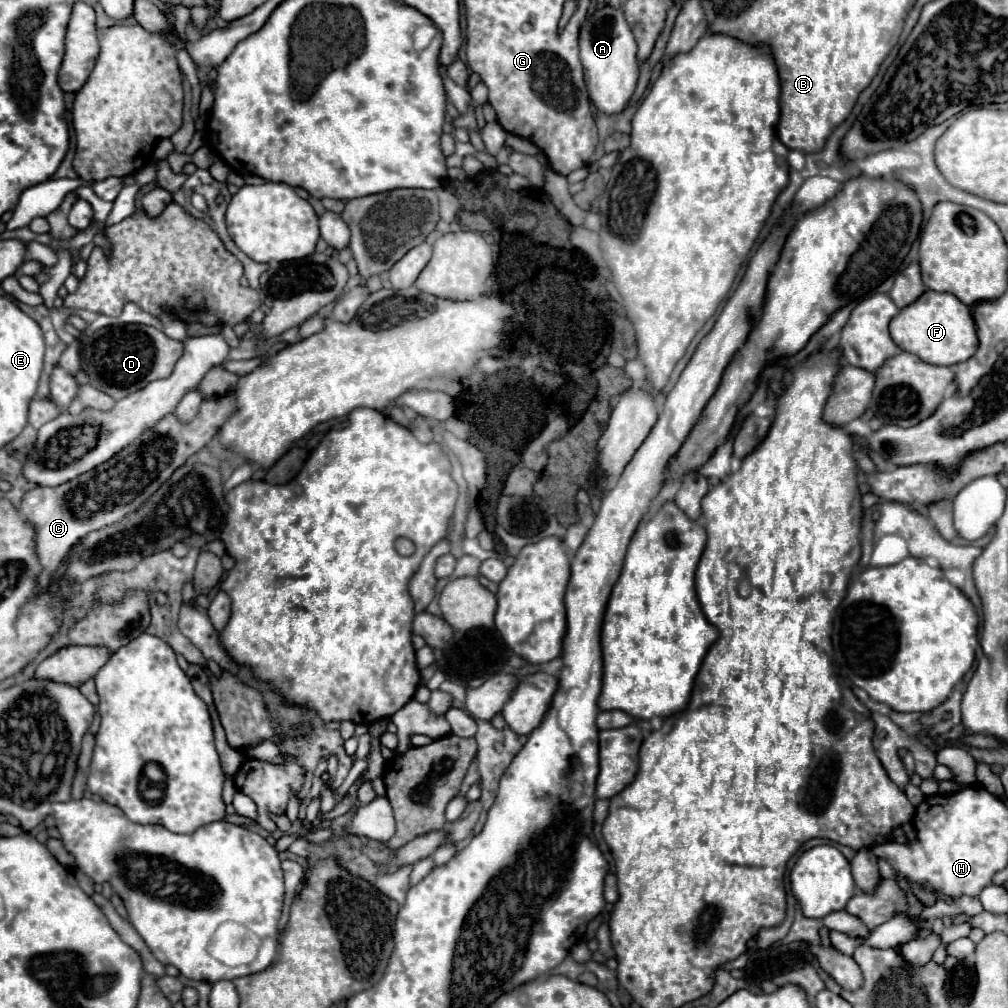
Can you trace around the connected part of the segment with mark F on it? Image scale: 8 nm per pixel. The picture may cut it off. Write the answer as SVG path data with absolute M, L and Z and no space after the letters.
M926 290L914 304L902 308L890 322L890 334L902 350L936 366L966 362L978 350L978 336L970 308L954 298L954 294L938 294L934 290Z

